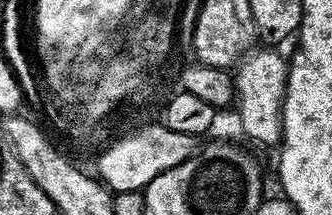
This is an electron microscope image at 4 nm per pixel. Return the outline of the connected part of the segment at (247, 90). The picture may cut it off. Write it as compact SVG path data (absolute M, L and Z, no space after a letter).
M271 50L275 52L258 52L252 51L250 54L243 57L237 65L237 71L234 73L235 77L235 95L237 97L237 109L239 108L239 124L243 127L243 132L251 140L256 140L259 144L275 144L278 145L283 138L283 99L285 98L285 90L287 89L287 69L289 67L288 61L283 60L283 56L279 50Z

